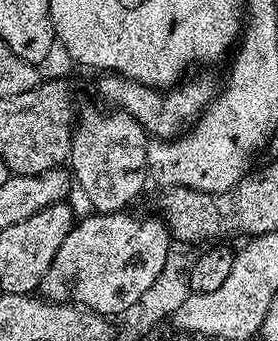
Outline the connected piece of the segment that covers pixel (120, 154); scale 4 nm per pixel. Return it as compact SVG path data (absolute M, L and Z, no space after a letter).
M118 108L103 110L87 110L83 119L78 119L71 136L71 152L69 155L69 170L74 181L83 189L85 197L91 201L90 209L100 214L114 214L128 209L127 206L143 190L143 185L149 182L147 169L147 144L149 135L143 125L126 110Z

